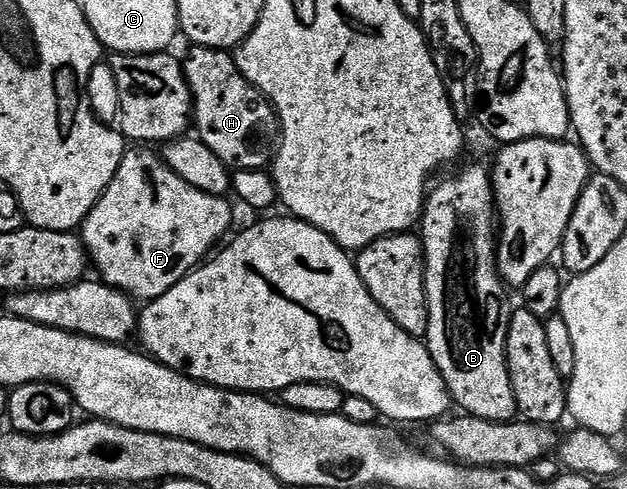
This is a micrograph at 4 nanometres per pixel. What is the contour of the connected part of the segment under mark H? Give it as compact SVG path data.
M215 47L190 48L187 59L182 60L183 75L187 79L187 84L191 90L191 102L193 104L193 127L197 132L197 138L221 161L226 163L228 168L238 170L263 169L272 162L277 150L277 140L281 134L279 117L275 113L275 108L253 84L249 82L239 71L234 58L227 51L219 51Z

